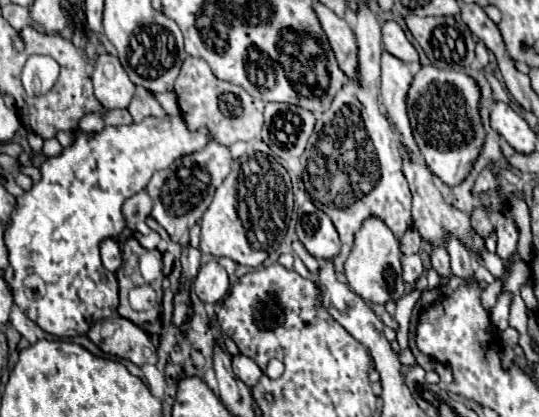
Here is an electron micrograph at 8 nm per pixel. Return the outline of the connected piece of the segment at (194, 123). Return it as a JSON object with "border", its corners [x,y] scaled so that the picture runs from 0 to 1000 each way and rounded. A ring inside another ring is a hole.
{"border":[[[351,134],[336,153],[336,177],[325,192],[325,225],[347,307],[351,312],[384,307],[391,331],[406,345],[429,350],[440,336],[469,336],[484,317],[492,249],[462,230],[447,206],[432,206],[425,197],[399,187],[388,153],[373,139]]]}

